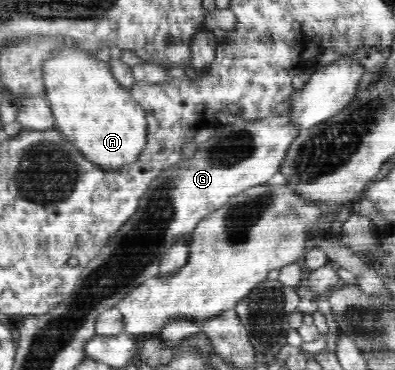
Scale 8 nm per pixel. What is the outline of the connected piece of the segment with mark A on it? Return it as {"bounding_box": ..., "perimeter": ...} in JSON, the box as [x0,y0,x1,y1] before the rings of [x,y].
{"bounding_box":[43,44,147,171],"perimeter":[[[73,44],[64,50],[56,51],[52,58],[44,62],[43,72],[45,97],[55,116],[55,129],[61,131],[88,160],[98,167],[105,168],[105,171],[119,171],[120,168],[136,163],[147,144],[147,117],[141,106],[132,98],[131,91],[122,87],[114,78],[108,63],[97,60],[95,52],[80,50]]]}

